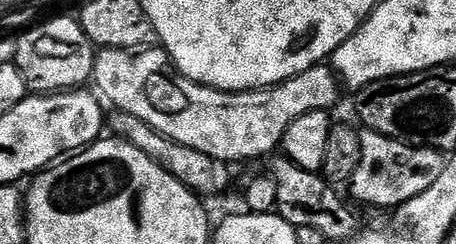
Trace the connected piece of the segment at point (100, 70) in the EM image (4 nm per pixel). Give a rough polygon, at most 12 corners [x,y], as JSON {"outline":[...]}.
{"outline":[[160,47],[100,49],[109,106],[229,163],[332,111],[328,63],[271,89],[211,89]]}

